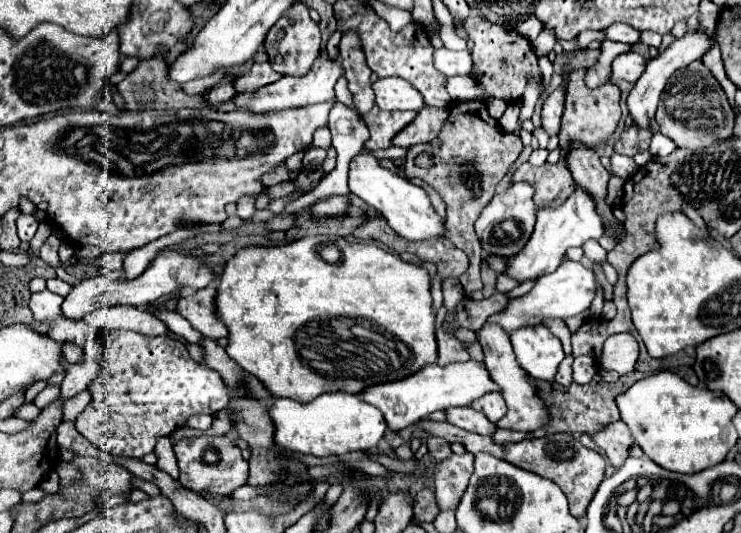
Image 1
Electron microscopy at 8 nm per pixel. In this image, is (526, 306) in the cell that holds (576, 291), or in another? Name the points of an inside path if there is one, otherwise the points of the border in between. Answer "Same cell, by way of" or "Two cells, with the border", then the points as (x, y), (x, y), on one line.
Same cell, by way of (551, 296)

